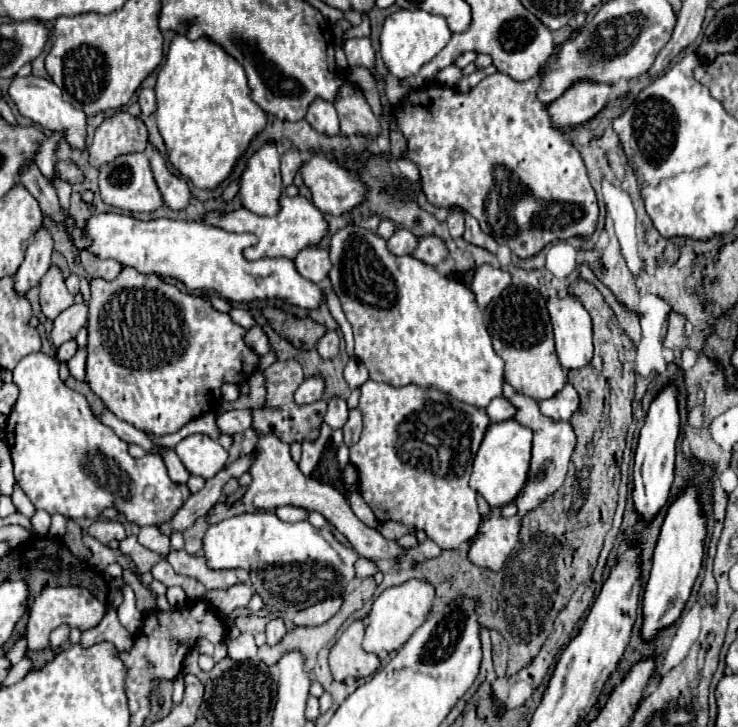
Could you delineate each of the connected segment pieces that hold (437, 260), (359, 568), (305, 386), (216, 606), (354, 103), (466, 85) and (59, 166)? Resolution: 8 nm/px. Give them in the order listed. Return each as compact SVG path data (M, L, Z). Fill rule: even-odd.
M430 233L420 239L420 245L416 247L416 251L412 255L420 257L428 265L440 265L448 257L448 247L442 237Z
M362 557L356 561L354 569L356 569L356 577L358 577L358 579L376 575L376 571L378 571L378 569L376 569L376 563L372 563L370 559L362 559Z
M316 377L304 379L304 383L294 393L294 401L298 405L310 405L310 403L314 403L322 397L322 391L324 391L324 381L322 379L316 379Z
M232 585L228 589L212 589L206 593L206 601L216 613L230 615L234 609L246 607L254 591L248 585Z
M354 83L340 85L334 99L334 107L338 111L342 135L354 135L354 133L378 135L380 133L380 121L374 117L366 97L360 93L360 89Z
M490 65L490 67L486 67L486 69L482 69L482 71L478 71L478 73L472 73L472 75L466 75L458 85L456 85L456 89L460 89L460 91L468 91L468 89L472 89L480 79L484 79L486 75L492 75L496 71L496 67L494 65Z
M64 161L56 163L56 173L58 173L62 179L66 179L68 183L78 183L78 181L82 181L82 175L80 175L78 167L72 165L72 163L64 163Z

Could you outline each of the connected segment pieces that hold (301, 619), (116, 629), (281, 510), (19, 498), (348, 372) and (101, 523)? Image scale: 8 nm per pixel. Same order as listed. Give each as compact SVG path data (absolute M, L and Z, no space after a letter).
M330 597L296 613L294 625L322 625L336 615L344 597Z
M108 609L96 627L82 633L80 641L84 647L94 645L96 641L110 641L110 643L118 645L120 653L128 653L132 649L134 637L120 625L120 621L116 617L116 609Z
M278 507L276 509L276 515L282 521L304 521L304 519L308 519L310 511L308 509L302 509L302 507Z
M16 485L14 487L14 495L12 495L12 503L18 507L18 511L22 513L22 515L26 515L26 517L32 517L34 513L36 513L36 509L34 509L34 505L32 505L32 501L24 495L24 491Z
M350 357L350 361L346 363L346 369L344 369L344 379L348 381L350 387L360 387L364 381L370 379L370 375L362 361L358 361L356 357Z
M96 519L96 521L86 529L86 533L88 533L90 537L98 539L98 541L104 543L104 545L108 545L112 539L122 541L122 539L126 537L122 523L118 523L118 521L108 521L108 519Z

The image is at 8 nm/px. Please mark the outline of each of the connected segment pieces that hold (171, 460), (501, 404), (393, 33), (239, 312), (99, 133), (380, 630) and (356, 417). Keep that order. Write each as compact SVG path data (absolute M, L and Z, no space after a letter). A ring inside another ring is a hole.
M164 449L162 459L164 459L166 467L168 467L168 475L170 475L172 481L176 481L176 483L186 483L188 481L190 473L186 471L186 467L182 465L182 461L178 459L178 455L172 449Z
M504 397L492 399L490 405L488 405L484 411L488 413L488 417L490 417L492 421L508 421L508 419L512 419L514 413L516 413L516 409L512 409L512 405L508 403L508 399L504 399Z
M400 9L386 17L382 33L380 33L380 55L388 71L402 79L416 75L424 63L428 63L438 51L444 49L444 45L450 41L452 31L448 29L444 17L430 15L426 11L408 11Z
M234 307L234 309L230 311L230 317L232 317L238 325L242 325L244 329L250 329L250 327L254 327L254 325L256 325L256 321L254 321L252 313L250 313L248 309L242 309L242 307Z
M122 111L106 119L94 133L92 145L88 147L90 165L102 167L114 161L118 155L144 151L148 145L148 131L142 119Z
M410 579L402 585L386 589L384 593L380 593L380 597L372 605L362 647L376 655L382 651L390 653L390 651L400 649L408 641L408 637L426 621L432 601L434 601L432 585L428 585L426 581L420 581L420 579Z
M358 407L350 409L350 415L348 415L348 421L346 425L342 427L344 431L344 443L346 445L352 445L360 439L360 433L362 433L362 413Z

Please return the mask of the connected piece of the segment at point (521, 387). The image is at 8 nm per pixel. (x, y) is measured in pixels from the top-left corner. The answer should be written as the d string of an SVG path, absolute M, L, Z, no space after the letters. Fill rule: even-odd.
M512 285L486 307L484 317L490 339L494 343L494 351L506 363L504 377L516 391L542 401L564 387L566 375L554 349L554 335L546 311L546 299L538 291Z

